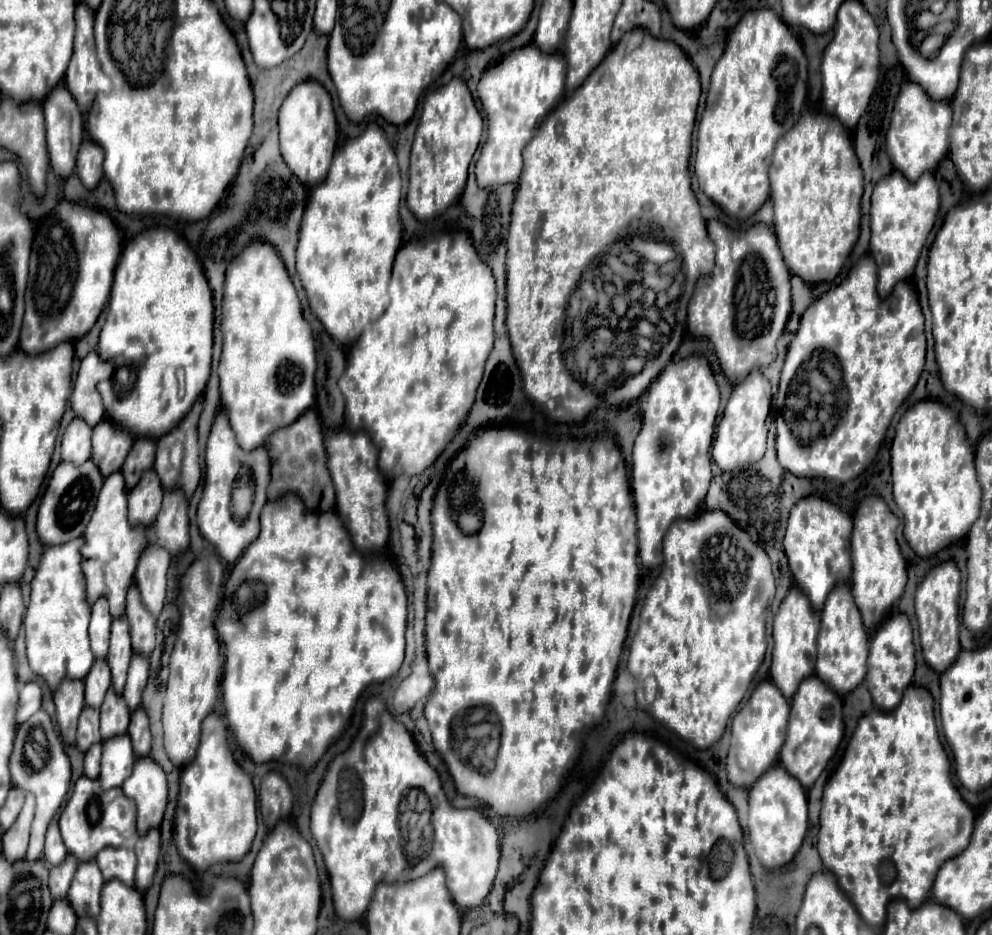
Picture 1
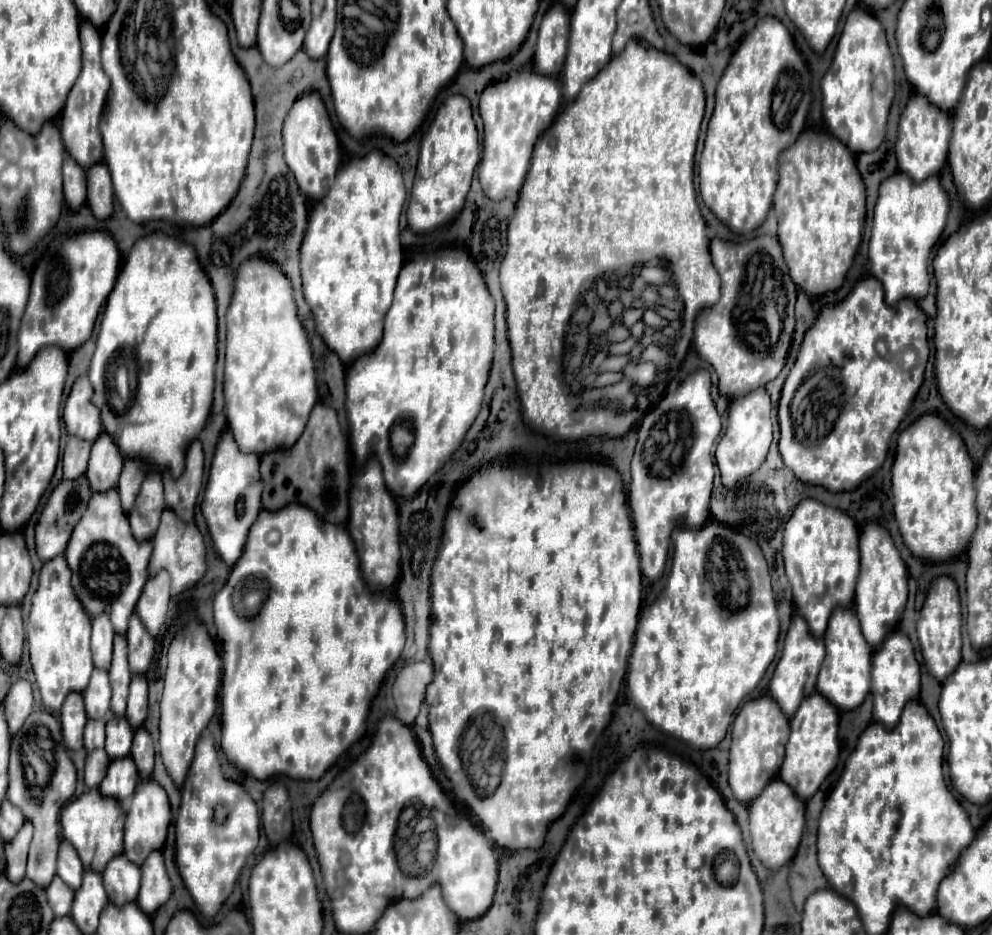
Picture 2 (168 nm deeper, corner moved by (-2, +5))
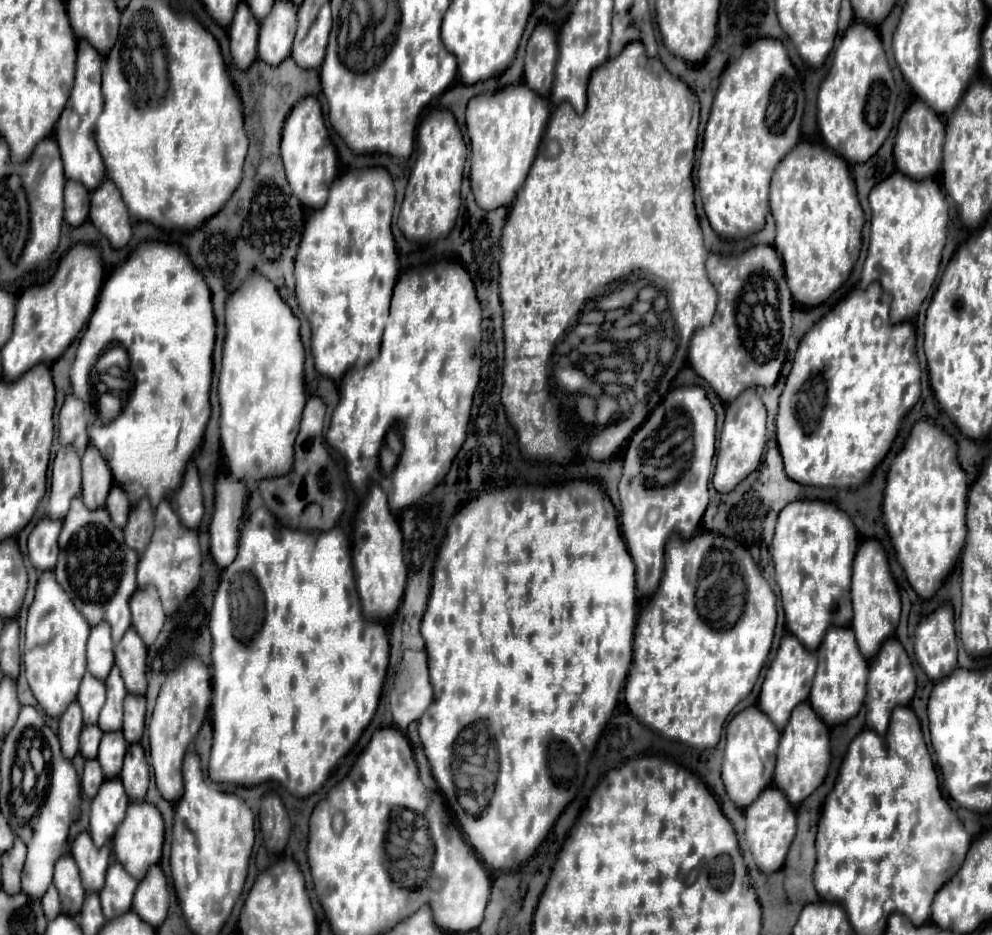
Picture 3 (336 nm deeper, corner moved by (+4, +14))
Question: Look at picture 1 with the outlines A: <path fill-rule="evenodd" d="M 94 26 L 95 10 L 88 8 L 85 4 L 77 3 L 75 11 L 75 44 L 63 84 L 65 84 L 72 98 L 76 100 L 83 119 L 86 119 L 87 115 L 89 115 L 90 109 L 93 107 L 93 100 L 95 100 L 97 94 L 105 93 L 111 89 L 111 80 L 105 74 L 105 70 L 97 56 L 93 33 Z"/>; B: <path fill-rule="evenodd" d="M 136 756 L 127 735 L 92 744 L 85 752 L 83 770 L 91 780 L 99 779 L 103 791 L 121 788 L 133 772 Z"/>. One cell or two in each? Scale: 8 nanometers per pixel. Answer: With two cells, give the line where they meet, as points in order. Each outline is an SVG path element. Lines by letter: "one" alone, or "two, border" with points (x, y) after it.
A: one
B: two, border (101, 743), (100, 761), (99, 778)

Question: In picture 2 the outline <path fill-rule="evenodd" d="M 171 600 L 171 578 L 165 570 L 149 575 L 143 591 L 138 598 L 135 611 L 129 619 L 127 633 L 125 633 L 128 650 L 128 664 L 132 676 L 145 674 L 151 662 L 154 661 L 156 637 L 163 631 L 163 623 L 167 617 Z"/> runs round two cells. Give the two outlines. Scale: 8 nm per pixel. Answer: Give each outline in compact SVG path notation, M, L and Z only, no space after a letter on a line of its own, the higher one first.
M159 570L157 574L149 575L135 611L150 635L157 637L163 631L170 600L171 578L168 572Z
M136 611L130 616L125 636L132 676L147 673L149 665L154 661L156 637L146 630Z

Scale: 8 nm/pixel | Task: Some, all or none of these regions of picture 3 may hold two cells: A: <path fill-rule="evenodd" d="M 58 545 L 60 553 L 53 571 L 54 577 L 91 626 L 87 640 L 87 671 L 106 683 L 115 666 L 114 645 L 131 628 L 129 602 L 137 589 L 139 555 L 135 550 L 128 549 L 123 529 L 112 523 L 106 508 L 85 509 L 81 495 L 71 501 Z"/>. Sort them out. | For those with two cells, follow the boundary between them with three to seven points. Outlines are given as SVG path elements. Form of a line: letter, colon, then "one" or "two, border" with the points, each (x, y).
A: two, border (91, 627), (104, 621), (108, 625), (111, 640), (114, 643)

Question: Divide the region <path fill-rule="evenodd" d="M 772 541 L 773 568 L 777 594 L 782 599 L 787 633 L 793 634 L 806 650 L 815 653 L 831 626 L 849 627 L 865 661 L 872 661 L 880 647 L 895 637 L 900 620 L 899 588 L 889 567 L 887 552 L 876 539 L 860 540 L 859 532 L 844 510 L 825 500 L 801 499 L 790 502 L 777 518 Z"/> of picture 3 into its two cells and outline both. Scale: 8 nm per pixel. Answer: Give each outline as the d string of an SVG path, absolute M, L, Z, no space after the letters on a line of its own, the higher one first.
M801 499L790 502L777 518L775 534L772 541L773 568L777 594L782 599L786 616L787 633L793 634L806 650L815 653L831 626L850 627L853 618L851 601L851 576L853 561L859 550L859 532L844 510L836 503L825 500Z
M876 539L860 540L851 576L851 601L853 618L850 627L865 661L872 661L880 647L895 637L900 620L901 601L899 588L889 567L887 552Z

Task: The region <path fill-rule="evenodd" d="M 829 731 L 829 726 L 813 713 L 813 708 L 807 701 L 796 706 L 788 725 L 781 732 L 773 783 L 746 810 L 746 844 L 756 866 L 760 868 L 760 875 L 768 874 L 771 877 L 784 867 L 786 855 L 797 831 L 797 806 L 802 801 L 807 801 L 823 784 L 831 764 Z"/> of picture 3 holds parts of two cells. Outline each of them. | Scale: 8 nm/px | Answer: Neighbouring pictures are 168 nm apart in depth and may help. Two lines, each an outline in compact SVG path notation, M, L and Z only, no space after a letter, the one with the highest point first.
M809 702L796 706L792 712L788 725L781 732L779 746L777 747L777 760L773 771L773 785L792 804L794 809L802 801L807 801L812 793L818 789L826 777L831 764L831 740L829 726L826 726L815 713Z
M773 784L763 790L760 797L748 806L748 810L746 810L746 844L748 844L748 850L752 852L756 866L760 868L758 874L768 874L768 877L771 877L773 873L783 869L786 855L797 831L796 812L797 809L792 807L781 790L775 788Z

